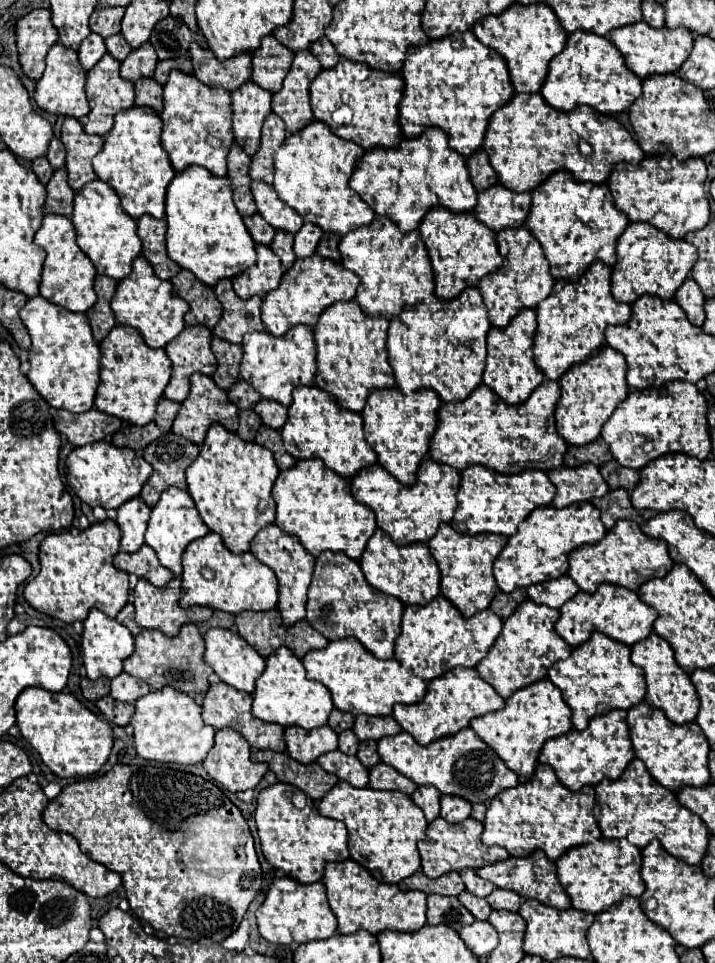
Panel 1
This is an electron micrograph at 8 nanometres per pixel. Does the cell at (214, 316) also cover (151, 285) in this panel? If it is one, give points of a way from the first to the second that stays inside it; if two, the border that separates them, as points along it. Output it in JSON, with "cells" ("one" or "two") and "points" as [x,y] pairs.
{"cells":"two","points":[[170,280],[171,284],[174,284],[176,288],[176,293],[190,305],[190,310],[185,316],[187,326]]}

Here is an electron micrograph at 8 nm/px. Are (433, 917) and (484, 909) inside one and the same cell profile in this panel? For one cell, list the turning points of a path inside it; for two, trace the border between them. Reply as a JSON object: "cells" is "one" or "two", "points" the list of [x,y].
{"cells":"two","points":[[458,896],[458,899],[462,902],[462,905],[466,907],[466,909],[468,909],[468,911],[470,911],[472,915],[474,915],[475,920]]}

